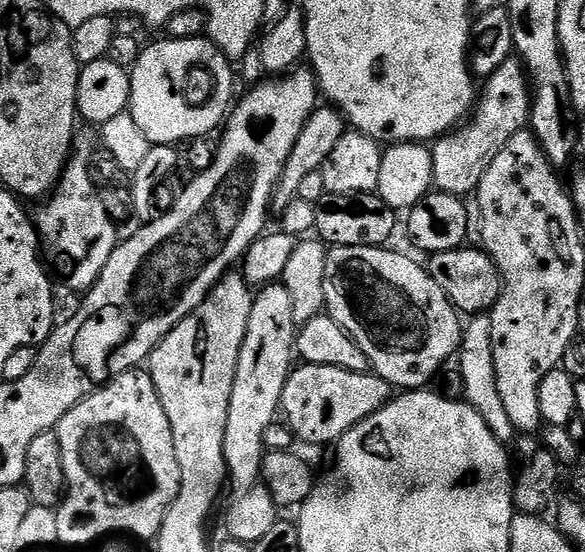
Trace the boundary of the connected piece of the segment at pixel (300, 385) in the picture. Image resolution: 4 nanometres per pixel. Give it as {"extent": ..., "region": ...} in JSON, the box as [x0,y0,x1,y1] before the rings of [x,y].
{"extent":[281,365,393,444],"region":[[[299,365],[292,370],[283,390],[281,415],[292,436],[307,443],[334,444],[363,419],[391,402],[393,388],[379,375],[353,373],[329,365]]]}

